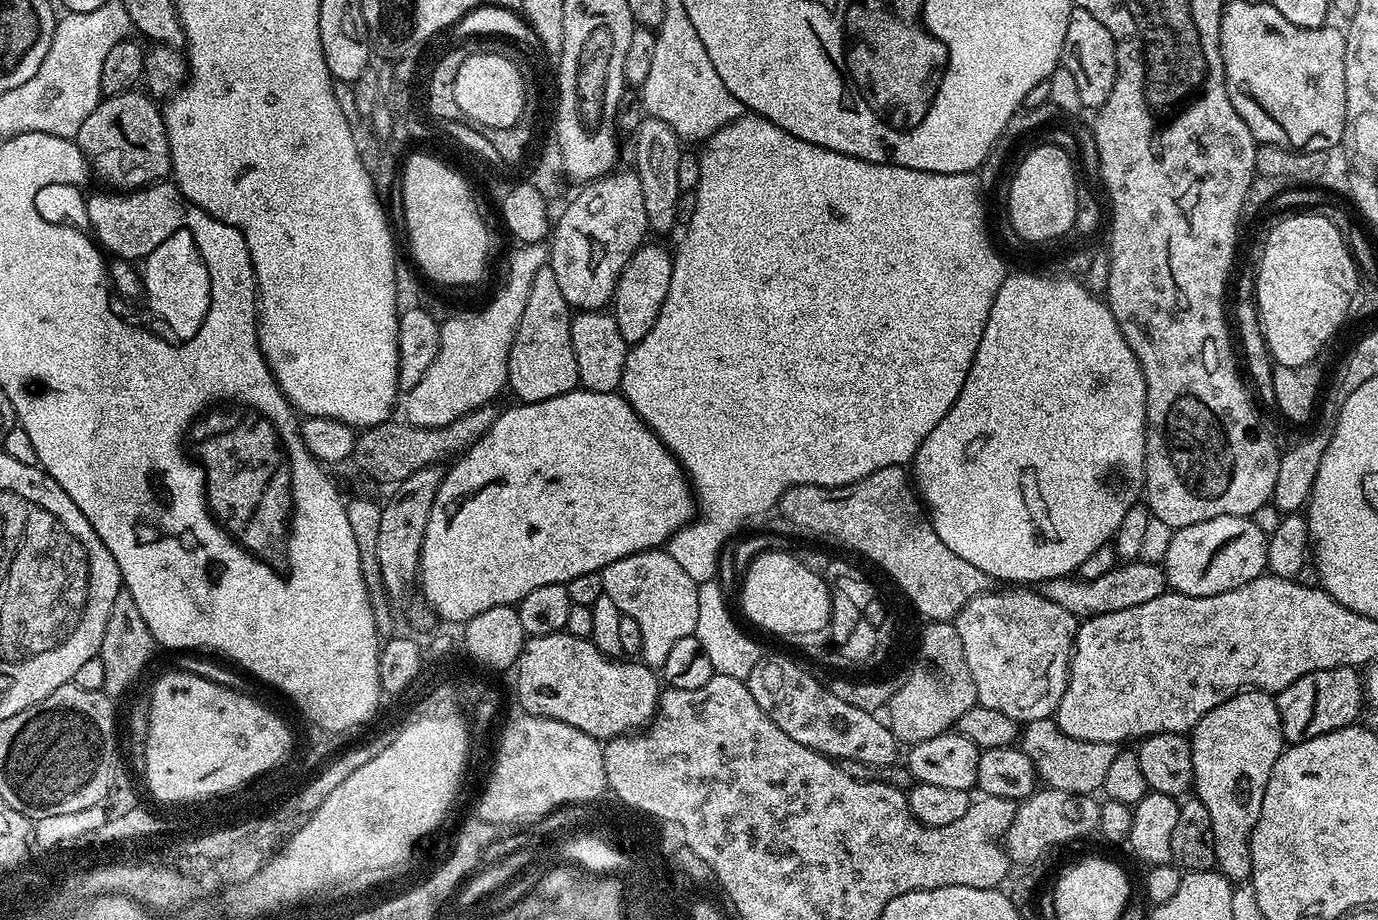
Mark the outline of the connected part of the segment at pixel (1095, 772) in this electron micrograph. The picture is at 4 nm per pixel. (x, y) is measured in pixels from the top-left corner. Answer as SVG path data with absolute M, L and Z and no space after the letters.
M1055 719L1029 720L1018 737L1018 747L1030 758L1037 777L1047 787L1079 796L1092 796L1103 789L1106 773L1114 763L1118 748L1110 742L1086 742L1070 738L1057 726Z

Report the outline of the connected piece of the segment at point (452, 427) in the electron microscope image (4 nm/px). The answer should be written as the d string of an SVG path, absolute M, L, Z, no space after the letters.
M485 406L437 428L416 428L410 423L389 418L373 428L363 429L357 435L351 459L356 460L357 466L370 479L377 480L380 484L388 484L387 486L401 484L406 478L410 478L410 474L414 474L414 470L440 464L447 456L455 457L467 452L469 446L478 442L478 438L482 438L482 434L486 434L486 430L490 430L490 426L496 421L498 412L494 409L495 407Z

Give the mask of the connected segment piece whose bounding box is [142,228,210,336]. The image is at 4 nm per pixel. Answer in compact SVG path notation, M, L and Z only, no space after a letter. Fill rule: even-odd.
M179 228L174 235L166 238L165 242L158 243L157 250L147 258L143 265L144 289L147 290L148 300L152 304L188 304L184 312L188 312L188 328L184 334L190 336L201 329L205 314L208 313L210 304L210 278L206 268L204 256L198 250L194 236L188 228ZM164 284L172 284L172 292L164 292L160 296L160 288Z

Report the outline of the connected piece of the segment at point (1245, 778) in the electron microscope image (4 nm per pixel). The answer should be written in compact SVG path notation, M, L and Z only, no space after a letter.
M1245 690L1226 702L1214 706L1190 733L1194 754L1194 796L1206 806L1210 822L1214 822L1215 871L1233 882L1244 882L1252 874L1252 831L1262 810L1262 798L1266 794L1266 782L1270 782L1270 770L1278 762L1286 747L1284 731L1280 725L1280 711L1273 693Z

